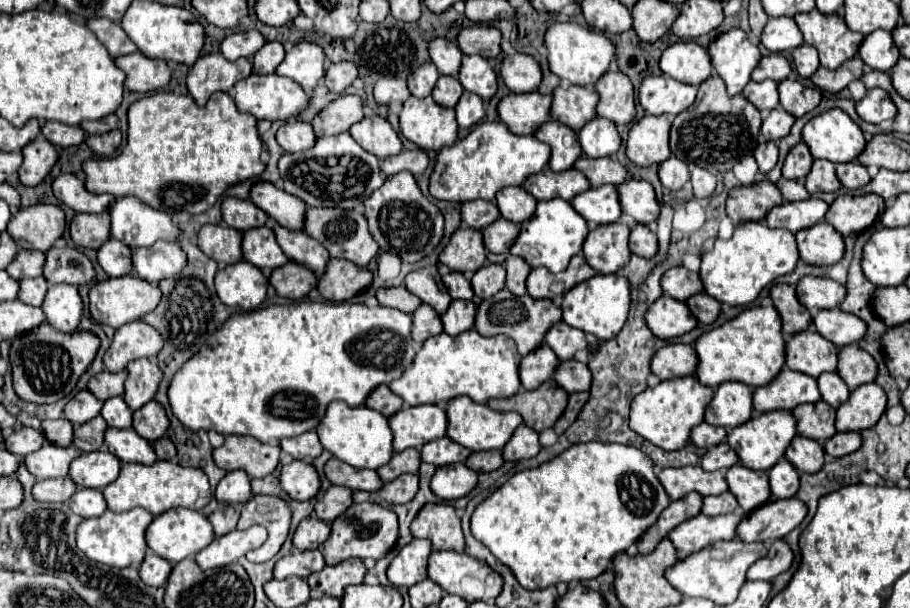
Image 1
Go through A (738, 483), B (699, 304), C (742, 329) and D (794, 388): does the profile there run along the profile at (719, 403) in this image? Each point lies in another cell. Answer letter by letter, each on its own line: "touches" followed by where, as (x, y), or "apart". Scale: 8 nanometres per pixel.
A: apart
B: apart
C: touches (735, 380)
D: touches (753, 401)

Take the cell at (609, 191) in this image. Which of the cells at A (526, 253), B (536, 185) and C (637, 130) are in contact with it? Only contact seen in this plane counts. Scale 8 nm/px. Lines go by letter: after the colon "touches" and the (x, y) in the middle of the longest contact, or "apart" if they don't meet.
A: touches (580, 214)
B: touches (579, 193)
C: apart

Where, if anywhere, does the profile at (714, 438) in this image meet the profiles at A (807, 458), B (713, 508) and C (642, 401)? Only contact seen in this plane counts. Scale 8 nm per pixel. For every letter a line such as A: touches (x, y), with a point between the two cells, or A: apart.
A: apart
B: apart
C: touches (693, 428)

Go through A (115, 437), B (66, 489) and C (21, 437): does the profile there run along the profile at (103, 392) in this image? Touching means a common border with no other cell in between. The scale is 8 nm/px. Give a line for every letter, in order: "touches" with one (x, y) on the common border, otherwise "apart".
A: apart
B: apart
C: apart

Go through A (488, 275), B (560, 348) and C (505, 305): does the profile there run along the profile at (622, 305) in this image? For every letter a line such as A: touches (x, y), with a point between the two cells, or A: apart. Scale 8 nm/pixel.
A: apart
B: touches (575, 328)
C: touches (561, 311)

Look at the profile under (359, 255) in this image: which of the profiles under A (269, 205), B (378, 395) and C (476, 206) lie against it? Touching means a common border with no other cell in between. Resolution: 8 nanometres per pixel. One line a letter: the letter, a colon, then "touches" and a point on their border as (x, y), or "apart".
A: touches (303, 218)
B: apart
C: apart

